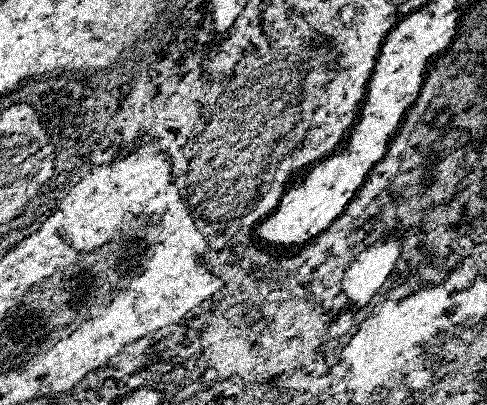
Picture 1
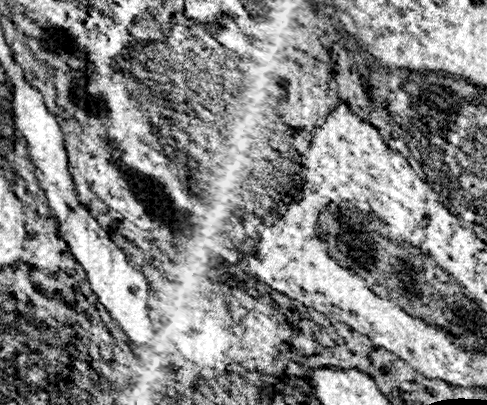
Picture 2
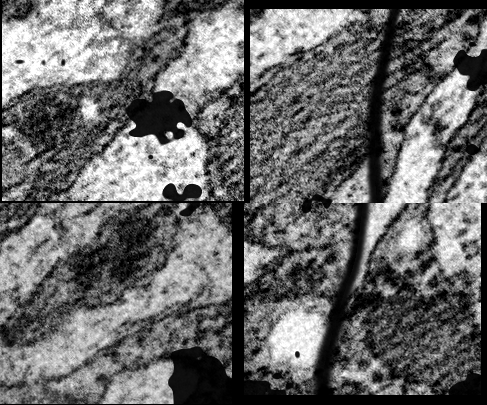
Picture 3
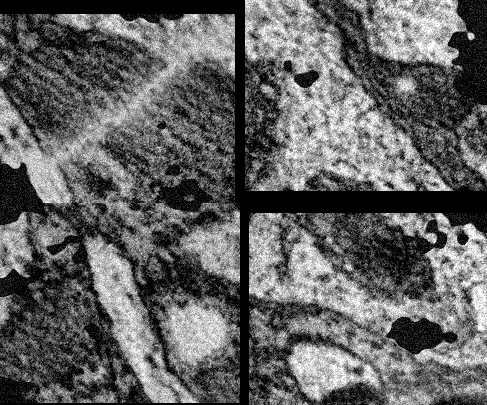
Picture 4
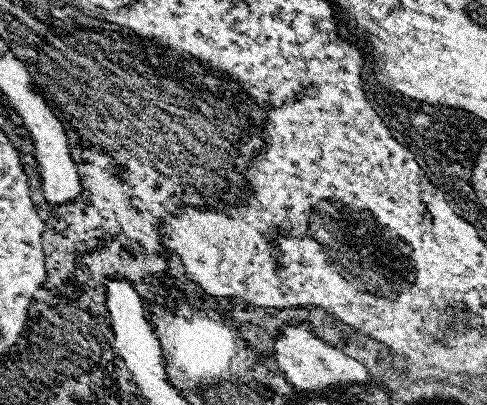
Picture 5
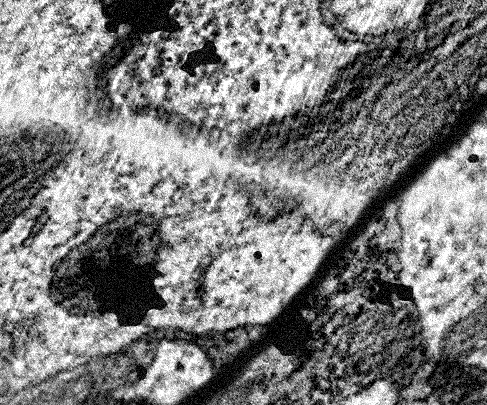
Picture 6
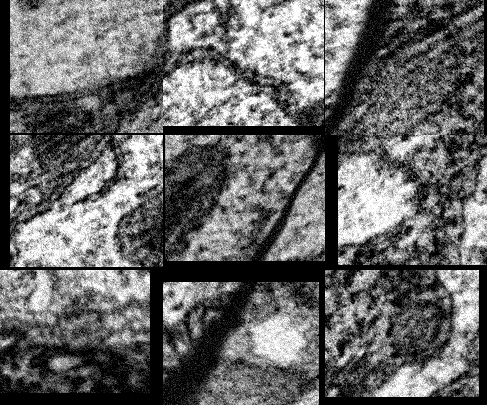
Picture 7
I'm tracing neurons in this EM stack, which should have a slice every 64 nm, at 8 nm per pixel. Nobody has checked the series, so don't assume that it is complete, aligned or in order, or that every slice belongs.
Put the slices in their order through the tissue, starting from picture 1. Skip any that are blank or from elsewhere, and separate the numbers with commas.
1, 2, 3, 4, 5, 6, 7

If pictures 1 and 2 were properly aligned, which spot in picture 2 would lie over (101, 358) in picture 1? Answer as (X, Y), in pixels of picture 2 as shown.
(388, 349)

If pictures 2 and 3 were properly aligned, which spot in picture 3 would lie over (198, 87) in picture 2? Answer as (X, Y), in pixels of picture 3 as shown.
(308, 88)

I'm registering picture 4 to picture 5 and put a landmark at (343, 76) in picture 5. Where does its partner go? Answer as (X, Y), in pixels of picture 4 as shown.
(334, 48)

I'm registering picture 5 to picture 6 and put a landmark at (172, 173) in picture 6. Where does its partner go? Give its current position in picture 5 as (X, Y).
(295, 149)

